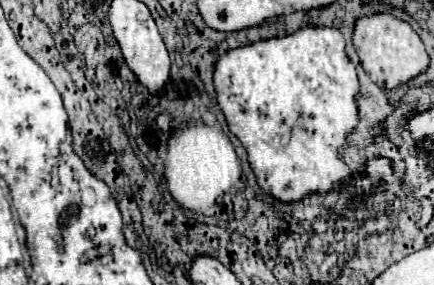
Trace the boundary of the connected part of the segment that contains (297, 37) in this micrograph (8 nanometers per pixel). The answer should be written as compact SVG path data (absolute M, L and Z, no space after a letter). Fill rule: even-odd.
M304 26L282 38L266 38L232 48L214 64L214 88L228 128L246 148L248 162L262 190L282 202L296 202L306 194L328 192L342 182L350 182L352 170L338 156L346 134L358 124L358 78L354 64L346 58L340 30Z

